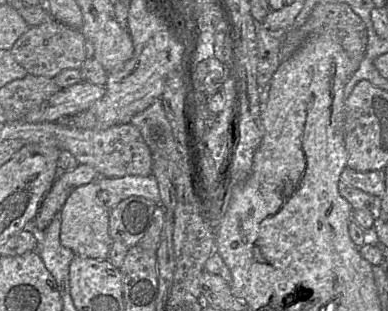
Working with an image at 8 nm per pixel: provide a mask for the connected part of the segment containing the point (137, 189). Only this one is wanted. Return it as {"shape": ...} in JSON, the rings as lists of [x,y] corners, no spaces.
{"shape":[[[152,173],[145,177],[135,175],[117,178],[99,177],[93,182],[98,184],[100,191],[108,193],[109,200],[103,204],[109,210],[131,196],[141,196],[156,205],[160,204],[158,184]]]}

